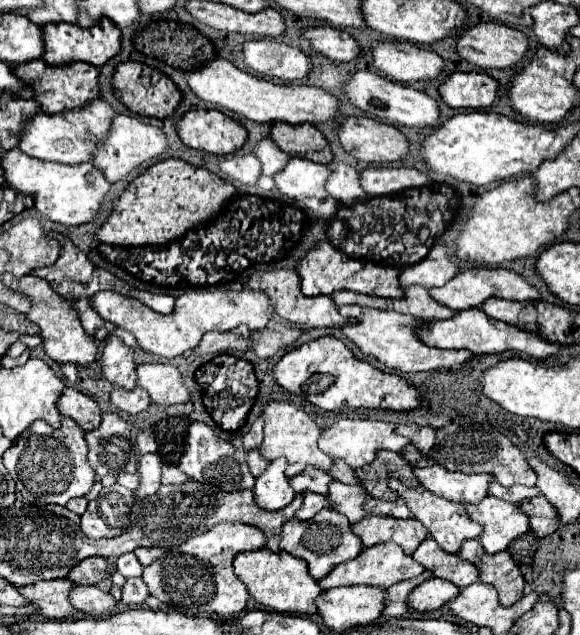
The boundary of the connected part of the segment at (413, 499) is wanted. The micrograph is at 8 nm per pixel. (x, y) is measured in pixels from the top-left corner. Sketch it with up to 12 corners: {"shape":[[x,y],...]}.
{"shape":[[390,480],[444,552],[480,536],[462,504]]}

